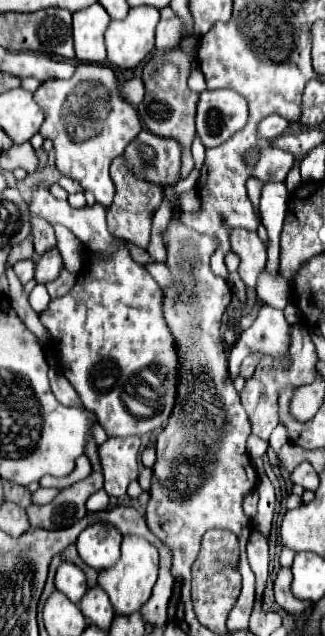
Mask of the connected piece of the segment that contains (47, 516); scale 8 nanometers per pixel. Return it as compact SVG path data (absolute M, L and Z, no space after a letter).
M92 472L88 478L72 484L70 488L64 488L50 504L28 506L28 520L32 528L44 528L44 530L62 530L86 514L86 500L102 488L104 480L100 472Z

